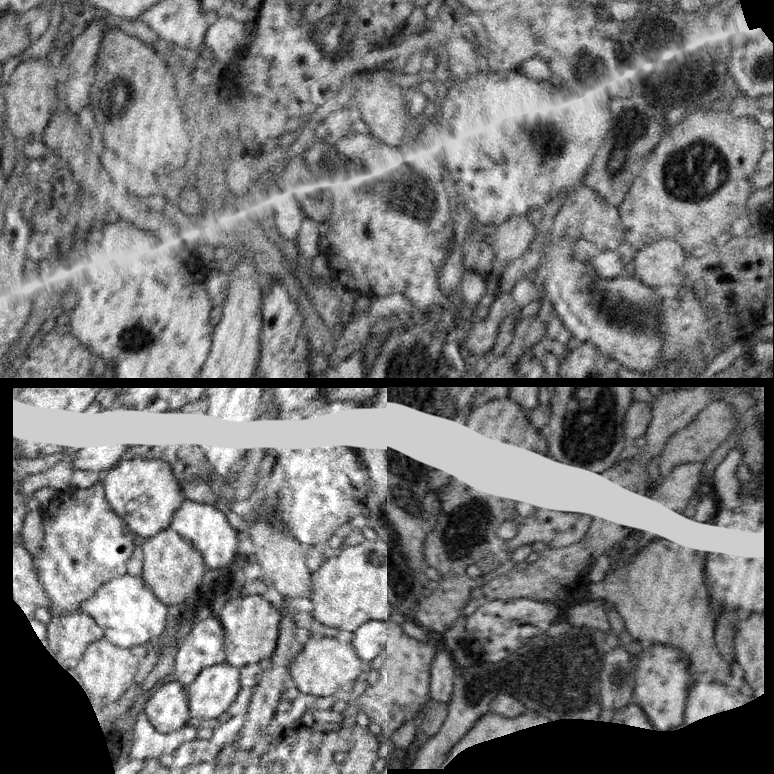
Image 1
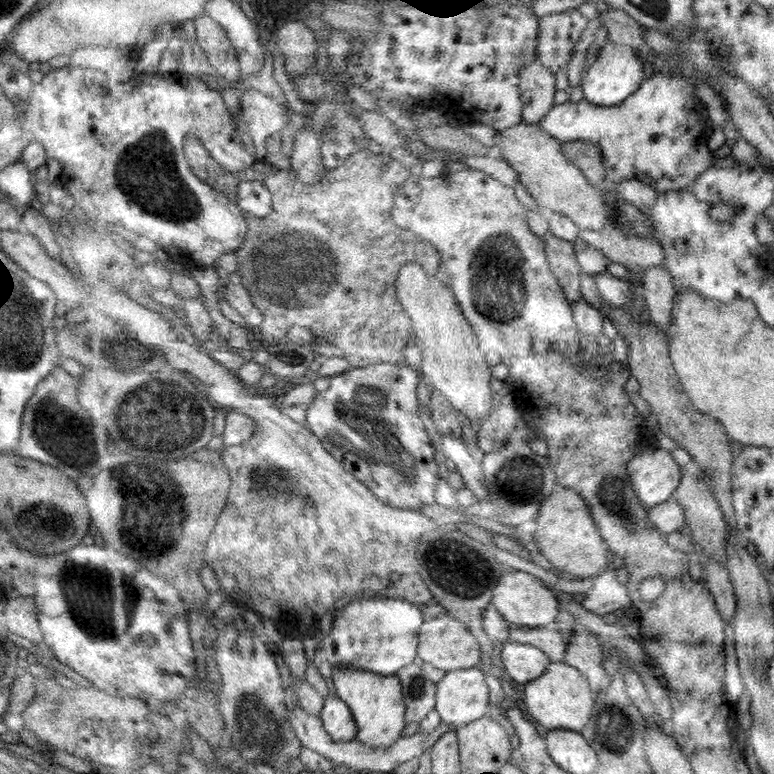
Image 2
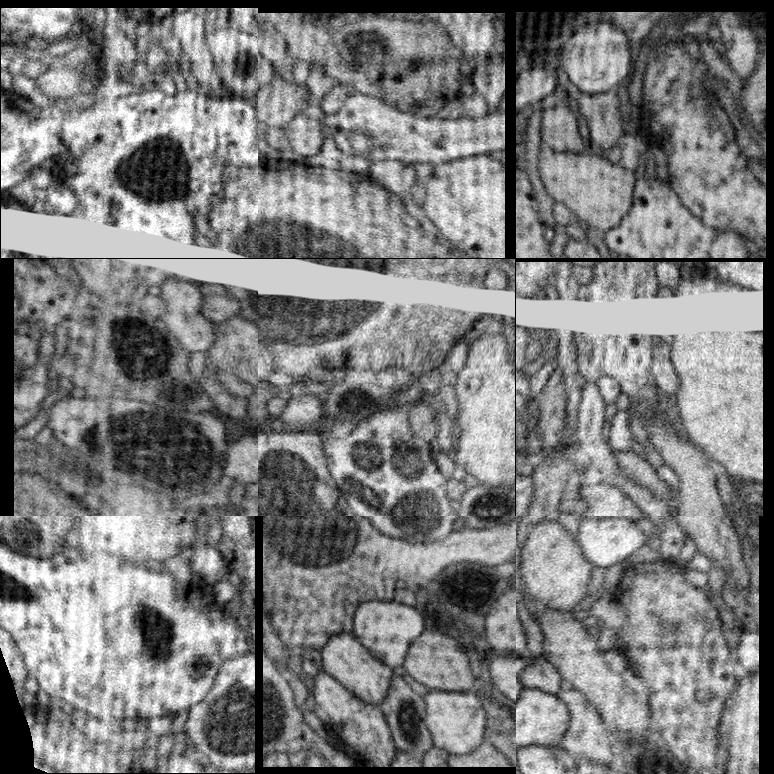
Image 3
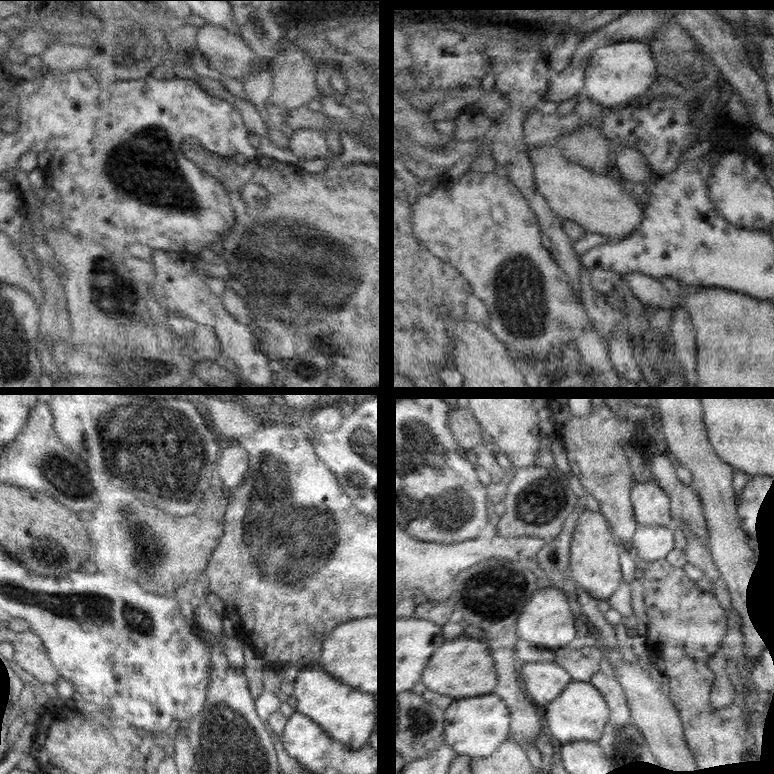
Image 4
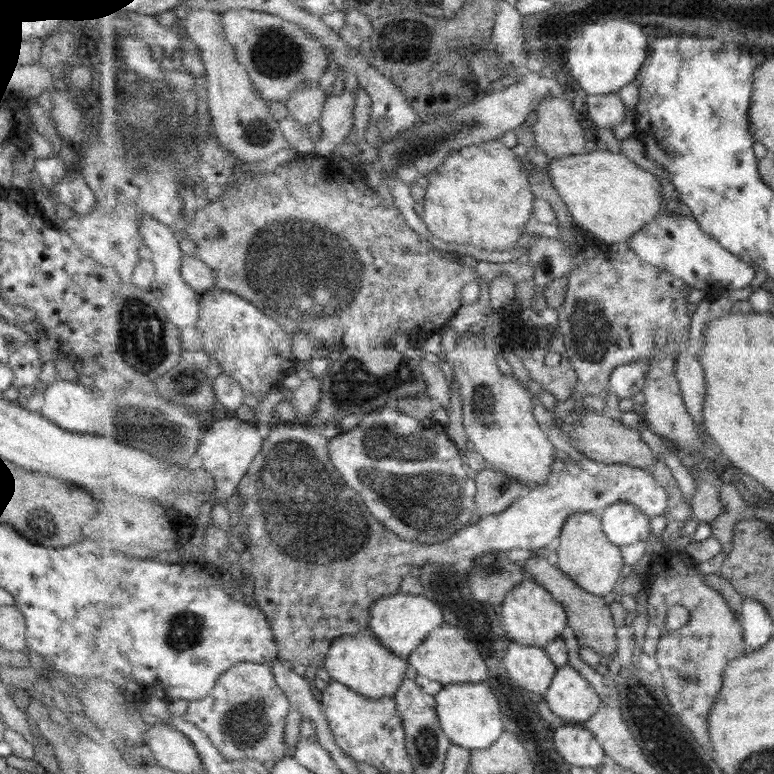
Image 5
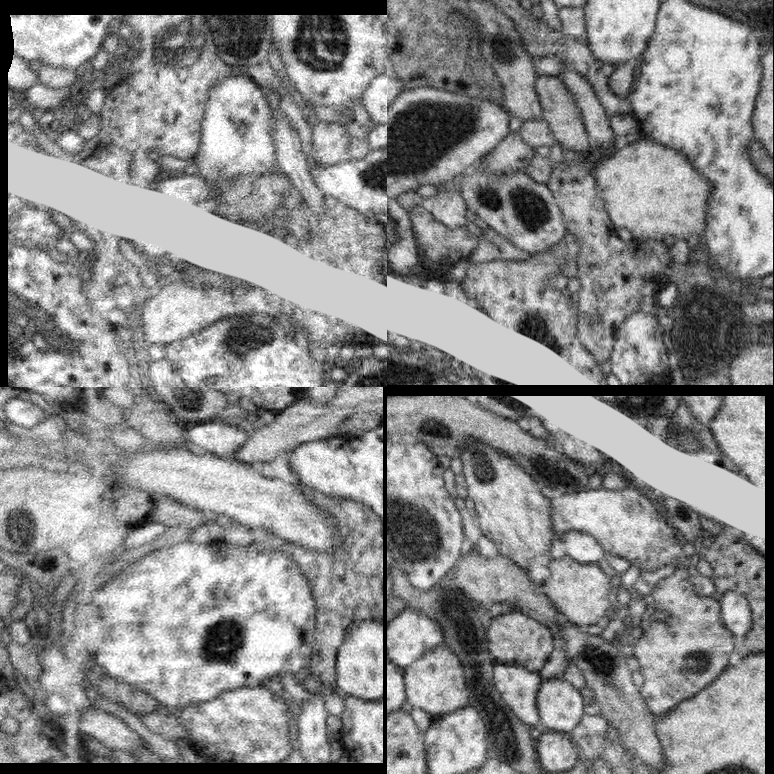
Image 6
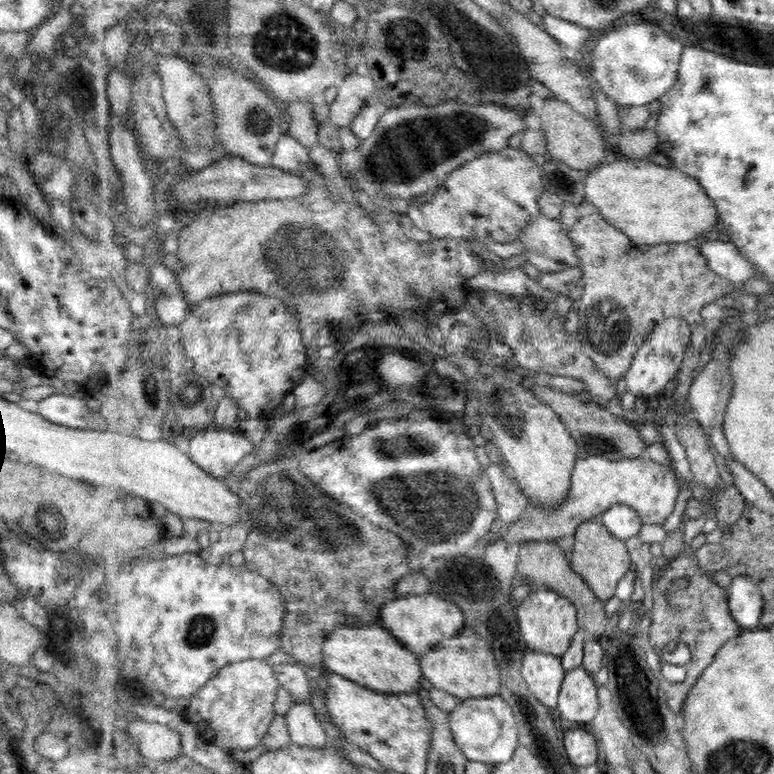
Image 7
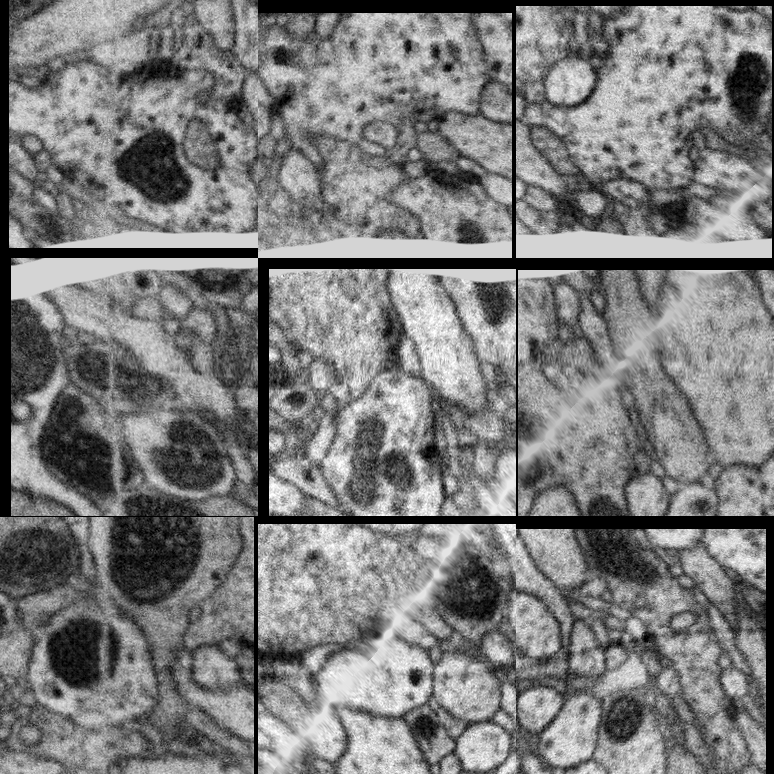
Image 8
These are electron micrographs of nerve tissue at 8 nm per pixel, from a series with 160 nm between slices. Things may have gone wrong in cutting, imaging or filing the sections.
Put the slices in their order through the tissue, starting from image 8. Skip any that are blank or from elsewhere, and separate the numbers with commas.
8, 2, 4, 3, 5, 7, 6, 1

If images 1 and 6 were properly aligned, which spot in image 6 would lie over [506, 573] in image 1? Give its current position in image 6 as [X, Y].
[589, 316]

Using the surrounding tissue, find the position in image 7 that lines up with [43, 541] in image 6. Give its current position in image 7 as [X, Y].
[70, 537]

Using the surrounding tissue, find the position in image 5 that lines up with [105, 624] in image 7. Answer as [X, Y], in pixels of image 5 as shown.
[103, 619]

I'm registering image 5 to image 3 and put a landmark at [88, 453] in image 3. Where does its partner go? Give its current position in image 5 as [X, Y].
[92, 439]

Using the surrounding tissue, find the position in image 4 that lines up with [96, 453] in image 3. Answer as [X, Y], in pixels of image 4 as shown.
[88, 462]

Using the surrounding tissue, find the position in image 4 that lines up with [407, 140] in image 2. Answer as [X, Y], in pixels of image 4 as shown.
[410, 154]

